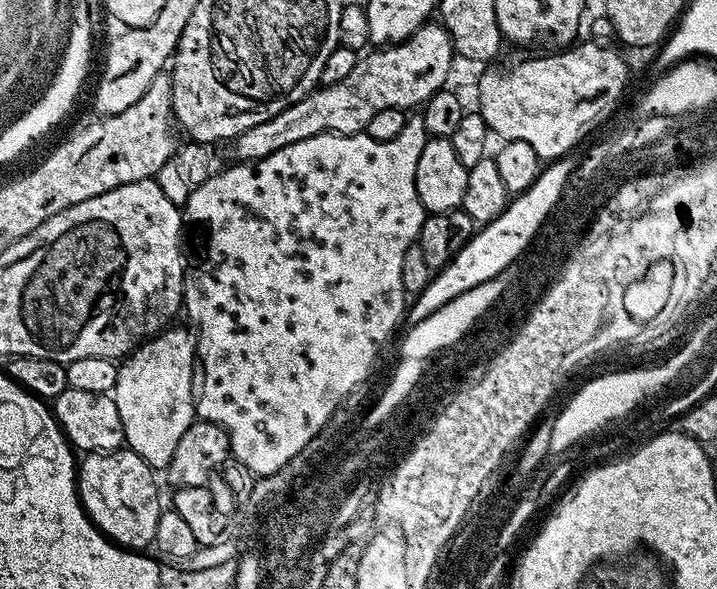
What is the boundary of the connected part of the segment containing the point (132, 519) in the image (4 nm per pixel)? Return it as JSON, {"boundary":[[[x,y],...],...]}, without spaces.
{"boundary":[[[131,450],[94,452],[78,464],[78,495],[93,524],[109,540],[129,549],[144,550],[153,543],[162,511],[153,469]]]}

